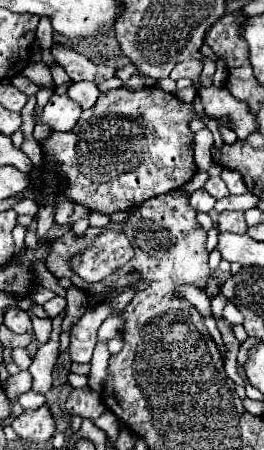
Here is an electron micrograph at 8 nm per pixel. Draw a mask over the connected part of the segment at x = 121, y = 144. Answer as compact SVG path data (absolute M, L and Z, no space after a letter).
M145 86L143 90L109 90L99 96L93 108L83 110L73 130L51 132L49 138L41 144L43 158L47 158L47 162L39 166L37 176L31 176L33 190L41 198L43 186L47 184L47 176L51 176L57 182L57 194L63 194L71 202L81 204L89 210L97 210L101 214L113 214L117 210L131 208L133 204L141 204L147 198L173 192L185 182L189 182L197 172L197 166L193 162L193 150L189 148L193 132L187 128L187 122L193 116L193 104L185 104L169 92L165 94L159 86Z

